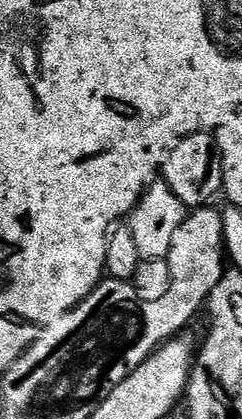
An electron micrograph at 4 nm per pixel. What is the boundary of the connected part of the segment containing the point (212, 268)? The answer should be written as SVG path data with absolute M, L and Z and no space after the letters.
M195 208L187 215L187 219L177 228L177 232L173 232L173 244L171 251L168 252L166 260L169 264L169 272L171 273L171 283L169 284L169 292L165 292L165 296L161 296L161 300L156 302L143 303L144 312L147 313L145 320L145 332L143 334L143 342L139 342L139 346L135 346L135 350L131 350L131 354L127 354L127 366L137 369L150 354L155 353L165 342L170 342L191 322L191 317L195 313L202 311L207 304L207 298L213 292L213 288L217 286L221 280L225 269L225 251L223 249L223 215L218 209L212 208Z

